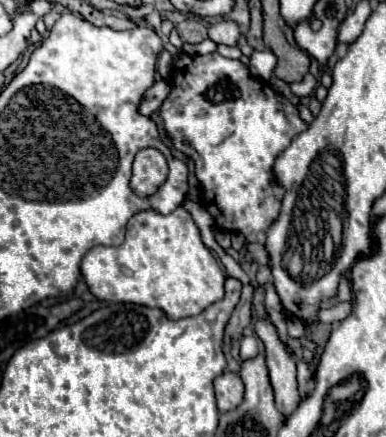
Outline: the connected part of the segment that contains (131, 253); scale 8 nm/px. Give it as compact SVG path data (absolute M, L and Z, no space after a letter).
M179 206L167 216L155 212L139 212L127 224L127 236L121 246L97 246L85 254L81 262L81 274L89 284L89 290L107 302L123 302L123 304L141 304L147 308L159 308L165 312L169 320L179 320L183 314L199 314L209 308L213 302L225 296L225 272L219 268L213 254L201 242L201 234L191 214Z

